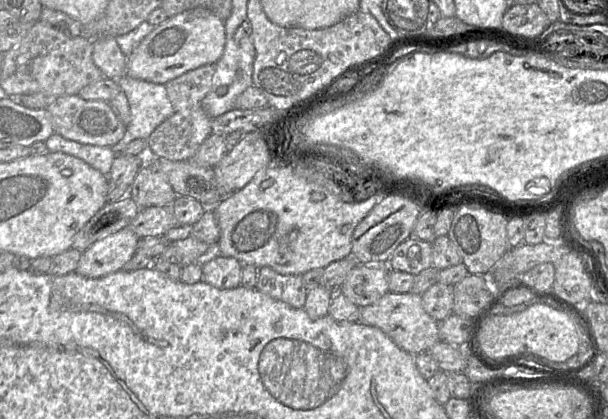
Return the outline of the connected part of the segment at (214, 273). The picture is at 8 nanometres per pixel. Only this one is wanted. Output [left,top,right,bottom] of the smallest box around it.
[202,256,243,289]

